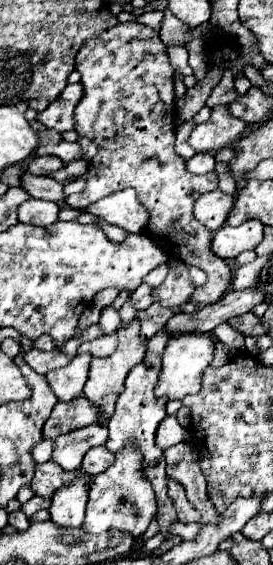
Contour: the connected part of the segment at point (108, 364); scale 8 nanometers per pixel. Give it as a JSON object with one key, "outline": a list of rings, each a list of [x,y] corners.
{"outline":[[[134,318],[128,324],[122,324],[116,330],[116,336],[118,336],[118,348],[114,350],[112,356],[108,356],[108,358],[92,358],[88,382],[84,386],[84,396],[88,396],[88,400],[92,400],[94,404],[100,404],[102,406],[104,420],[108,420],[108,416],[112,416],[114,402],[118,400],[118,396],[124,390],[124,380],[126,380],[128,372],[136,364],[140,364],[142,358],[144,358],[144,354],[146,354],[146,342],[140,340],[140,320],[138,318]]]}

